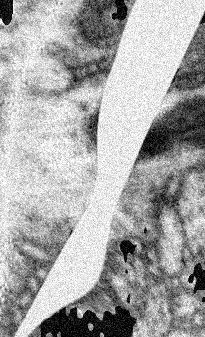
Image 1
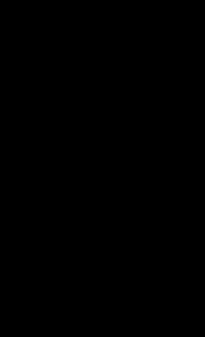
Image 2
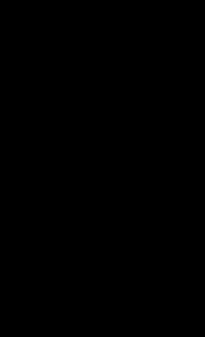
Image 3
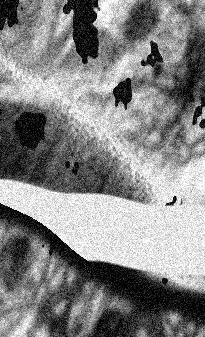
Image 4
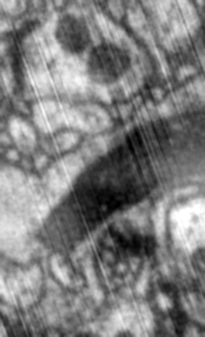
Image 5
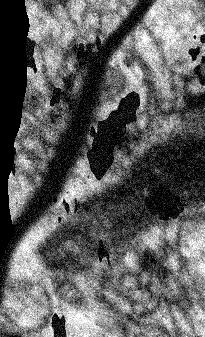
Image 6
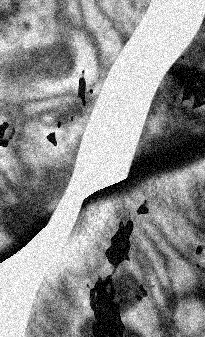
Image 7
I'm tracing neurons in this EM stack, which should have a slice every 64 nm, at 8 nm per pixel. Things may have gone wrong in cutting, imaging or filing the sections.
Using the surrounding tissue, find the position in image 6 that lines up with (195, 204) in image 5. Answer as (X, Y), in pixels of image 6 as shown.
(202, 222)

